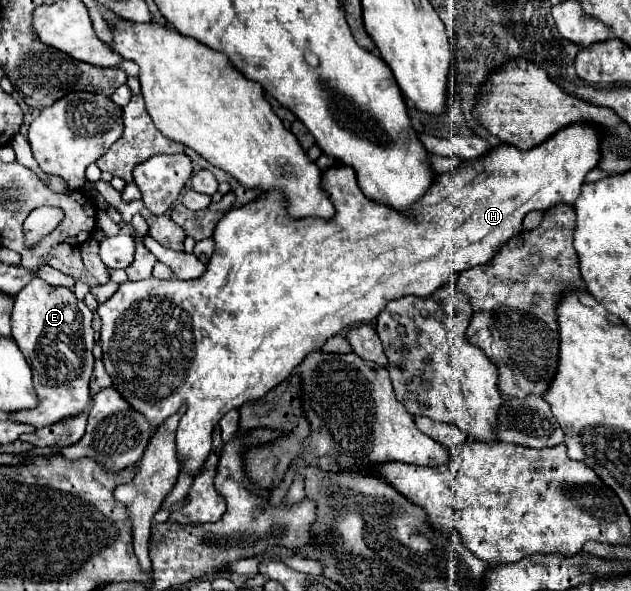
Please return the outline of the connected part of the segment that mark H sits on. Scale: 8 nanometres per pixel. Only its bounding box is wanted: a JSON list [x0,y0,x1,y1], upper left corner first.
[97,125,597,477]

